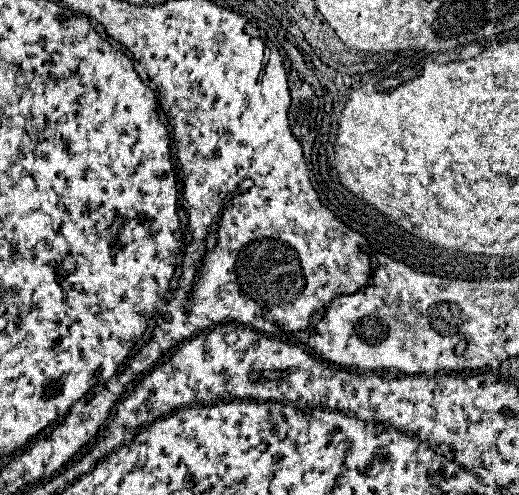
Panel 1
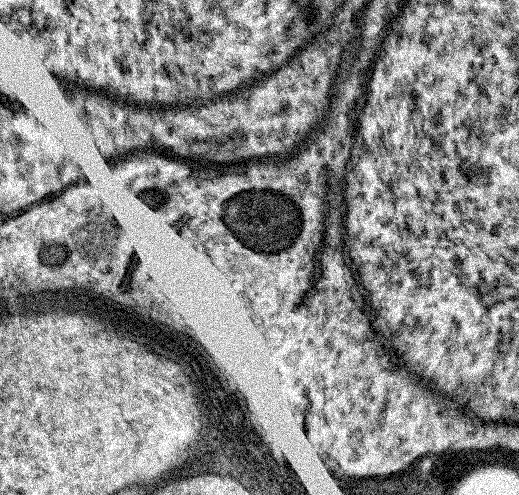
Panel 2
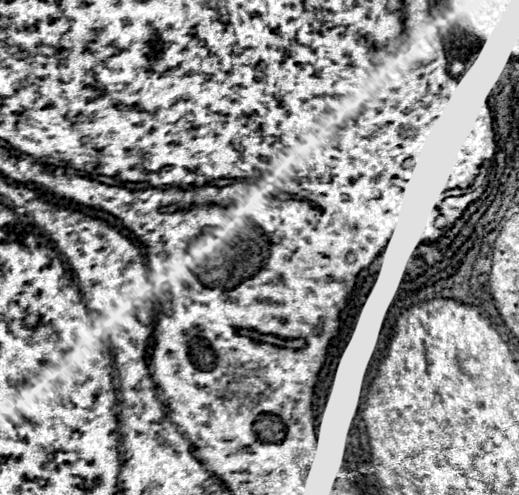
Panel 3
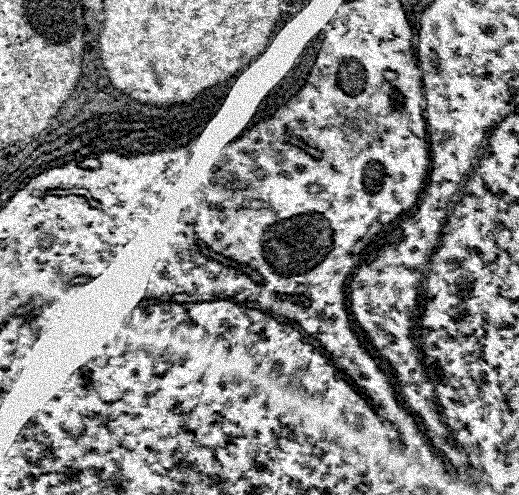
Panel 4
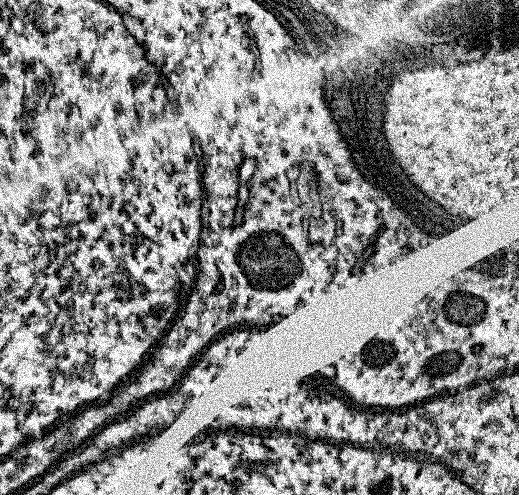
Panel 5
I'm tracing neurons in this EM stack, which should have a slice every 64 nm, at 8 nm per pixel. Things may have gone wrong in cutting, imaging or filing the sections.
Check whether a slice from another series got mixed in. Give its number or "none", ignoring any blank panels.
none

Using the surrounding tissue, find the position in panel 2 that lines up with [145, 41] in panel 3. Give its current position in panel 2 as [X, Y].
[476, 163]

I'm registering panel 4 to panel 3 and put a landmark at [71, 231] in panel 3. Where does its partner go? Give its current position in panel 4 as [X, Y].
[388, 346]

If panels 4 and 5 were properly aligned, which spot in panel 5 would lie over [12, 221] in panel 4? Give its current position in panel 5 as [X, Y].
[213, 0]

